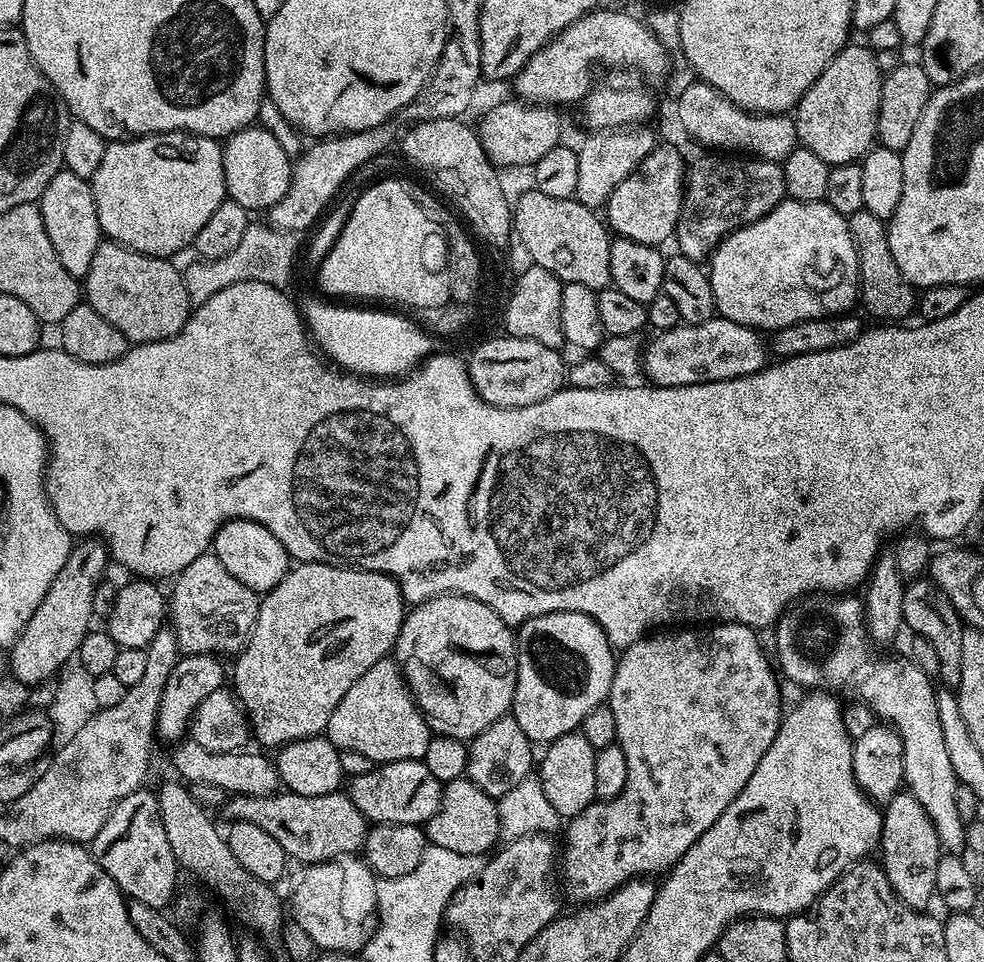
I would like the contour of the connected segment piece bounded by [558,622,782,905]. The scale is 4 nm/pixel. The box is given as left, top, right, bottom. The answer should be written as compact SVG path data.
M716 622L711 626L684 626L679 630L660 630L651 638L635 640L630 647L623 649L616 662L616 673L608 691L606 706L614 714L616 743L620 745L622 754L626 754L628 771L626 786L622 794L618 794L618 798L594 802L567 821L568 829L566 824L563 829L564 844L562 840L562 851L558 856L558 872L559 875L560 872L564 875L563 895L567 899L569 896L572 900L580 900L576 902L581 905L591 904L592 901L600 900L603 896L618 890L626 882L652 878L655 877L655 872L664 874L675 866L682 858L682 854L686 854L686 850L690 850L690 846L694 846L694 842L698 842L698 838L702 838L702 834L706 834L706 830L710 830L710 826L718 822L718 814L722 814L722 810L726 810L726 806L730 806L730 802L734 802L734 798L742 794L742 786L750 782L750 774L754 774L758 762L762 762L762 754L770 750L770 742L774 742L780 729L782 719L780 704L782 705L780 680L774 671L773 661L769 653L759 644L757 629L751 628L748 624Z

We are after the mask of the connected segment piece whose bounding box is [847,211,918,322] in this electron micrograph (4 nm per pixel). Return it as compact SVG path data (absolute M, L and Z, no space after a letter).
M856 212L847 217L848 229L856 247L856 257L860 267L859 303L880 322L904 322L908 315L913 315L918 304L918 296L908 279L898 270L898 262L894 262L894 254L890 254L888 226L869 212Z

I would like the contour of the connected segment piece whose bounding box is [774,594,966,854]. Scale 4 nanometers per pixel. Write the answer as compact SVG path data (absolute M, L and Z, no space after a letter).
M809 594L784 609L776 621L776 647L774 660L779 671L804 690L823 690L833 694L857 692L859 699L872 708L873 714L887 722L902 738L904 747L904 782L907 791L926 810L941 845L949 853L960 854L965 851L964 830L966 822L958 814L954 794L958 794L959 780L956 778L949 751L945 749L941 723L938 720L936 688L930 677L911 659L895 660L892 656L879 656L877 649L868 638L864 626L864 605L856 594Z

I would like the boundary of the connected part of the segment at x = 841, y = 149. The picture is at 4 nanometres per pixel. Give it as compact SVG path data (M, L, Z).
M845 44L794 109L799 147L818 154L818 158L829 166L857 163L877 143L882 73L876 61L876 52L860 44Z

